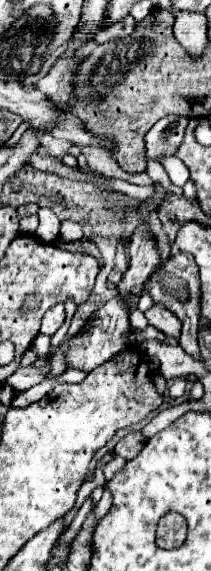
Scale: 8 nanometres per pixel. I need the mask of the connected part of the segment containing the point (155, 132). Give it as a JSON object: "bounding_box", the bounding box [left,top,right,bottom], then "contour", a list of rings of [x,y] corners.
{"bounding_box":[146,114,188,160],"contour":[[[168,114],[160,118],[146,134],[146,158],[158,160],[160,156],[174,154],[184,138],[186,124],[188,124],[186,116]]]}

